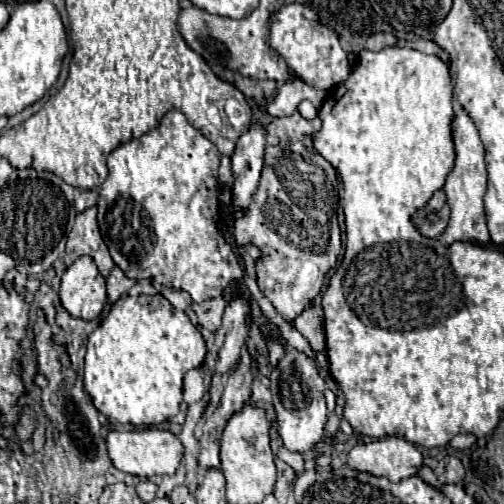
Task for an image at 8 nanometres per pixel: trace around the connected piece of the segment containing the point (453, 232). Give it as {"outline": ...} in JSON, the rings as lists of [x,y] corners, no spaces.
{"outline":[[[456,106],[454,116],[454,144],[456,144],[456,162],[454,170],[448,174],[444,192],[446,202],[450,206],[450,222],[446,230],[440,234],[440,244],[450,246],[452,242],[478,242],[478,244],[490,244],[490,234],[486,228],[486,214],[484,214],[484,194],[486,194],[486,162],[484,162],[484,146],[480,142],[478,130],[470,116]]]}

